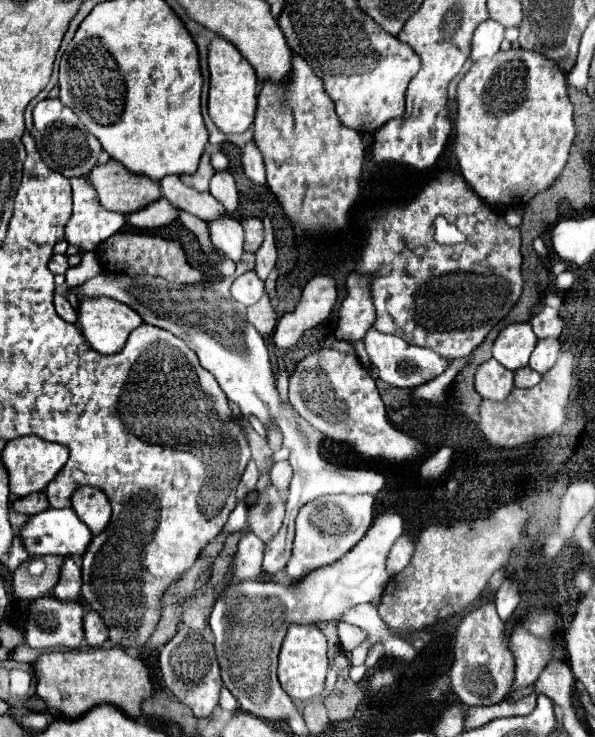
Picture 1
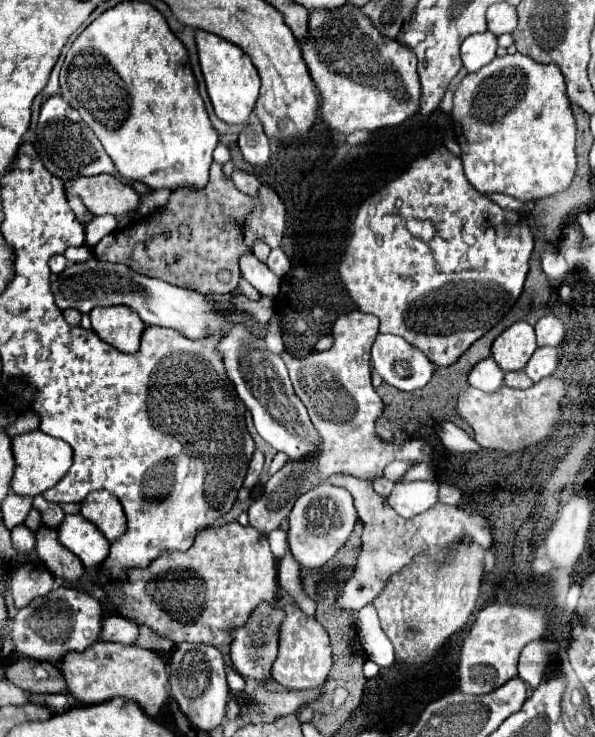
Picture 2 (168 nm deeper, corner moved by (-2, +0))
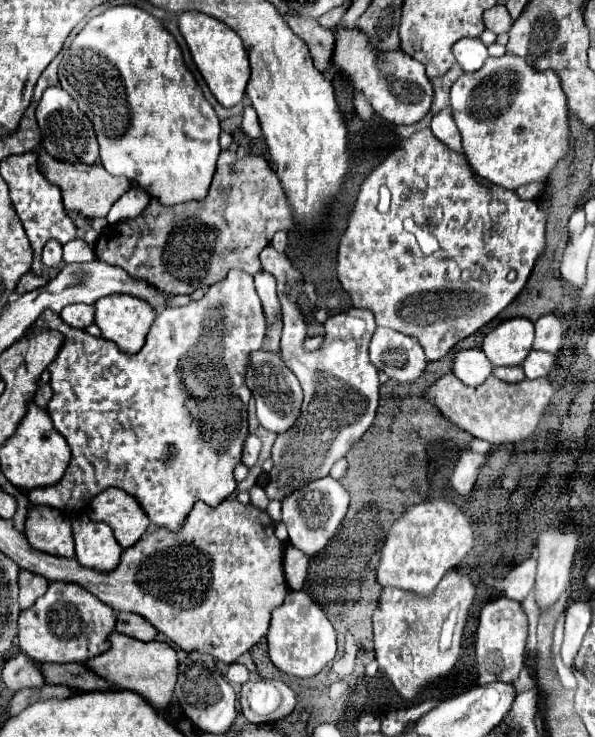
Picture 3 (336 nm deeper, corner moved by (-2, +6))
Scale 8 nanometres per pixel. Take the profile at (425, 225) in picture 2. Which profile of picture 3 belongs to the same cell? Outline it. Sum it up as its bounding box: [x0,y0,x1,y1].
[338,128,546,360]

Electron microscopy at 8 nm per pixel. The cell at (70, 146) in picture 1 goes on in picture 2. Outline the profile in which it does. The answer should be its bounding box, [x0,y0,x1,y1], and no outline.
[34,96,118,180]

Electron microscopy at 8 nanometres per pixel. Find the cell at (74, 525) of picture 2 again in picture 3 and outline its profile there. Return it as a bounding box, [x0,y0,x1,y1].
[74,518,122,572]

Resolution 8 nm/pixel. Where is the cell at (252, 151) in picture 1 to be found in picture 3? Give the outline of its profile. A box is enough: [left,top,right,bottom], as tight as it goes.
[242,104,262,138]

